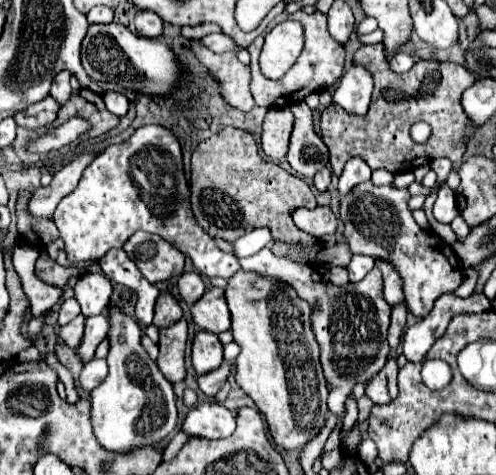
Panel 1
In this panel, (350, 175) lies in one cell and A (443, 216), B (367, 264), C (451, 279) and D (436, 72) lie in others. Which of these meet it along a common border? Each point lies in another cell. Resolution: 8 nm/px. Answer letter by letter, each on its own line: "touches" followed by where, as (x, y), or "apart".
A: apart
B: apart
C: touches (356, 186)
D: touches (352, 158)

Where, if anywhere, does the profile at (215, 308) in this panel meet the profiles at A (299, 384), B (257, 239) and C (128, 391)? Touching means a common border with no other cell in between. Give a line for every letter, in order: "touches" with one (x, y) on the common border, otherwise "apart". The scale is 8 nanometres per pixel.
A: touches (228, 309)
B: apart
C: apart

